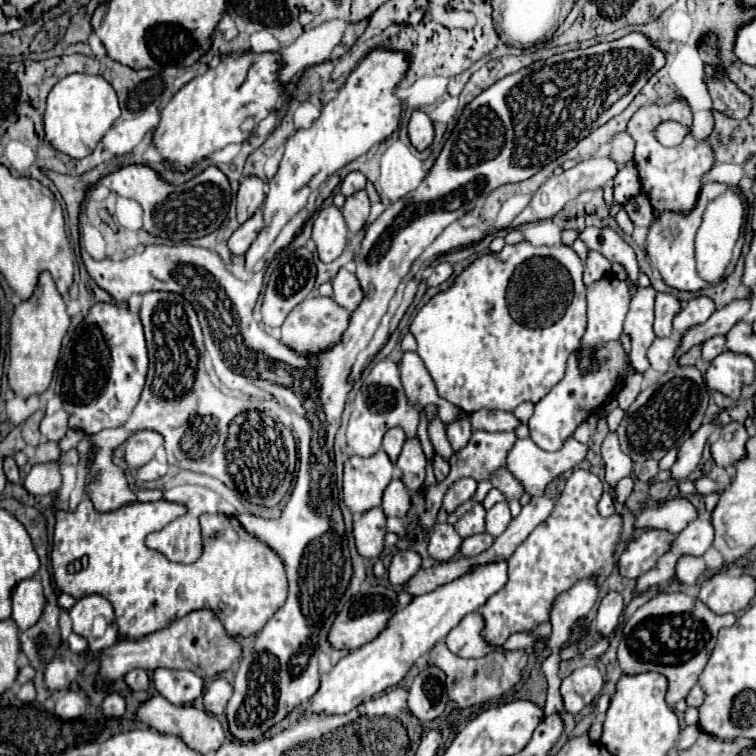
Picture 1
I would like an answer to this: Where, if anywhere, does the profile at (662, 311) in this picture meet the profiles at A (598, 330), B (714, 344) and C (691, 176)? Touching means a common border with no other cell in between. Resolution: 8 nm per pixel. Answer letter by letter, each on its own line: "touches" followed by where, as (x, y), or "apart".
A: apart
B: apart
C: apart

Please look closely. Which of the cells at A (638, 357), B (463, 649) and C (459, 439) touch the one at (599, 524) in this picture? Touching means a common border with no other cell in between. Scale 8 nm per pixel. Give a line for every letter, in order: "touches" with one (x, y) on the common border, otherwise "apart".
A: apart
B: touches (483, 629)
C: apart

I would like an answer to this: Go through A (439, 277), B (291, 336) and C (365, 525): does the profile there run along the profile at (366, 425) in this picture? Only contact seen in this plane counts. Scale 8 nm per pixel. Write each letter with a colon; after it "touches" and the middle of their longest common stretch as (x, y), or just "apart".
A: apart
B: apart
C: apart

